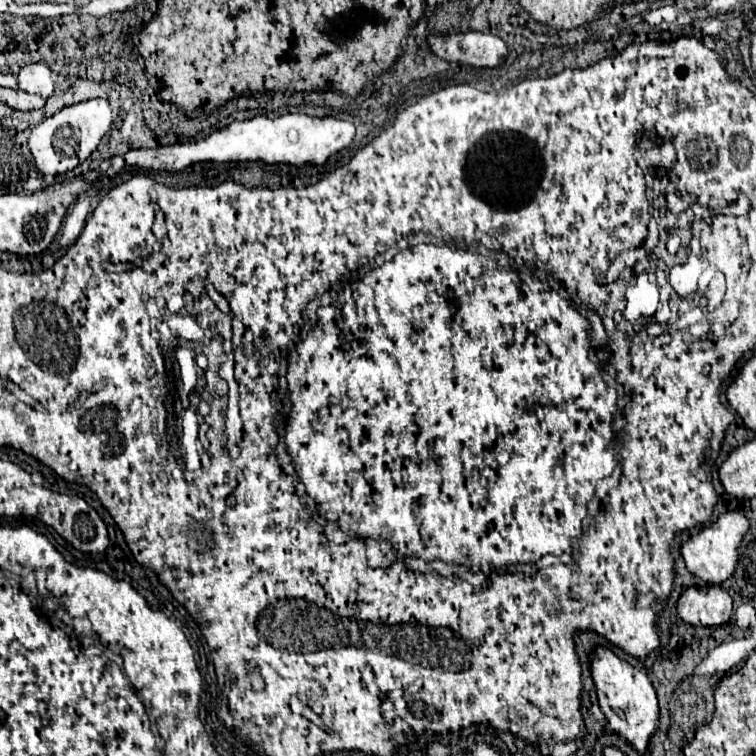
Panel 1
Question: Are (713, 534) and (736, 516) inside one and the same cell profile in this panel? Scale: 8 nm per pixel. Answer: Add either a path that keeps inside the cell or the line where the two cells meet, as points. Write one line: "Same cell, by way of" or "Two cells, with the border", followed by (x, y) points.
Same cell, by way of (717, 534)

